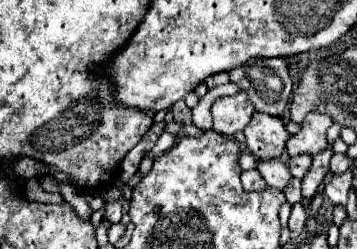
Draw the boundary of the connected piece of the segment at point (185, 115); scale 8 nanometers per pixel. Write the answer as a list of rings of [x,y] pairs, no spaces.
[[[184,100],[176,102],[171,111],[173,113],[174,121],[182,125],[192,124],[192,112],[189,107],[185,104]]]

